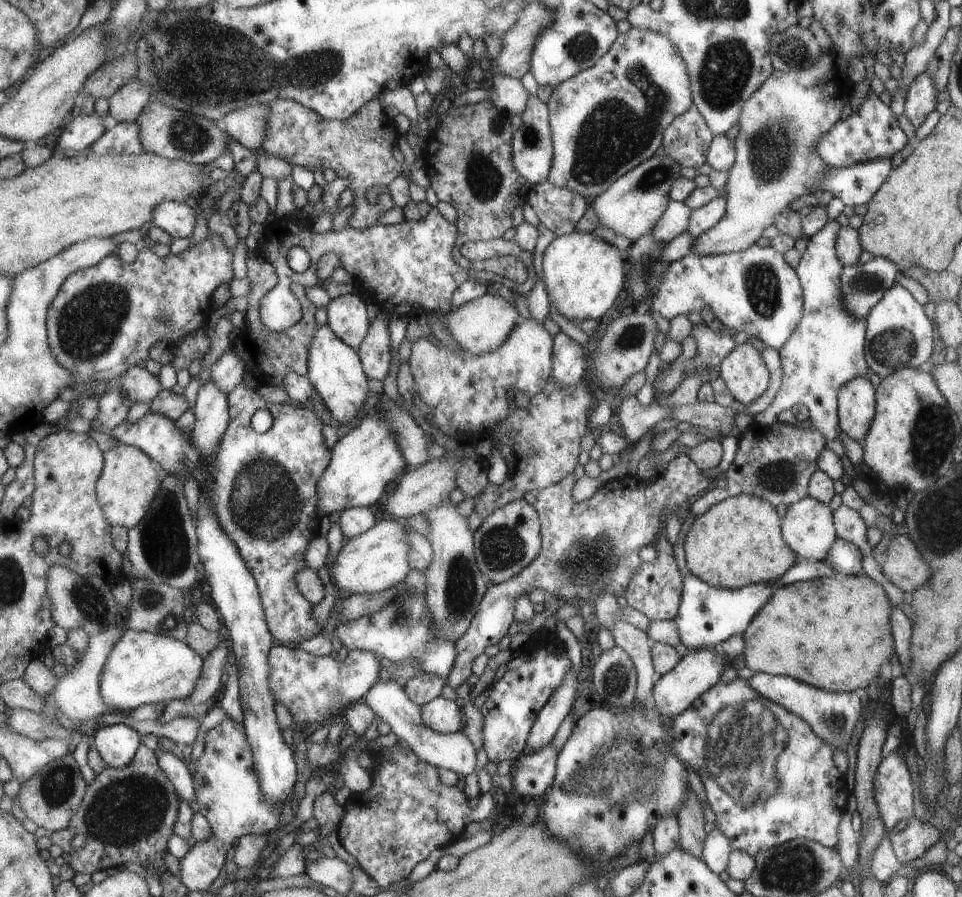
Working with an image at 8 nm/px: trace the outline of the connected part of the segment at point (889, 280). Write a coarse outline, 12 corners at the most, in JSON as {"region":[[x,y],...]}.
{"region":[[891,259],[842,267],[843,306],[865,318],[895,282]]}

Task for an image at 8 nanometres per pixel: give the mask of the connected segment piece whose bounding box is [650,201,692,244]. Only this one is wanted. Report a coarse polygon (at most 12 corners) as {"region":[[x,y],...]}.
{"region":[[670,201],[650,231],[661,244],[686,230],[691,211]]}

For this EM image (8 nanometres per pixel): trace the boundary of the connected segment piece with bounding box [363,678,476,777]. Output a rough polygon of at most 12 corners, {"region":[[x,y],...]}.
{"region":[[391,679],[363,696],[397,740],[432,766],[467,776],[476,751],[461,730],[421,722],[421,708]]}

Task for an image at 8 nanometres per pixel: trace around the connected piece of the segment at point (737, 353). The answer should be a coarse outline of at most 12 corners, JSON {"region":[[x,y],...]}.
{"region":[[753,341],[735,345],[718,368],[735,400],[761,396],[769,374]]}

